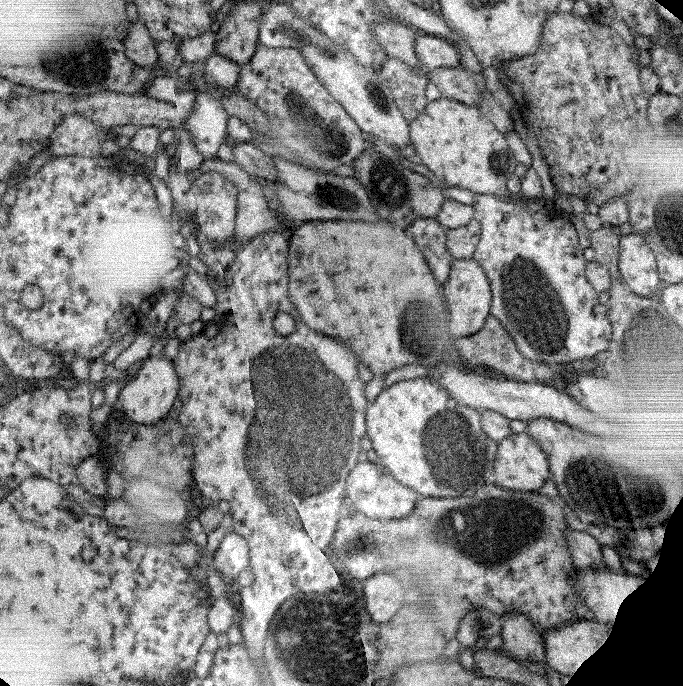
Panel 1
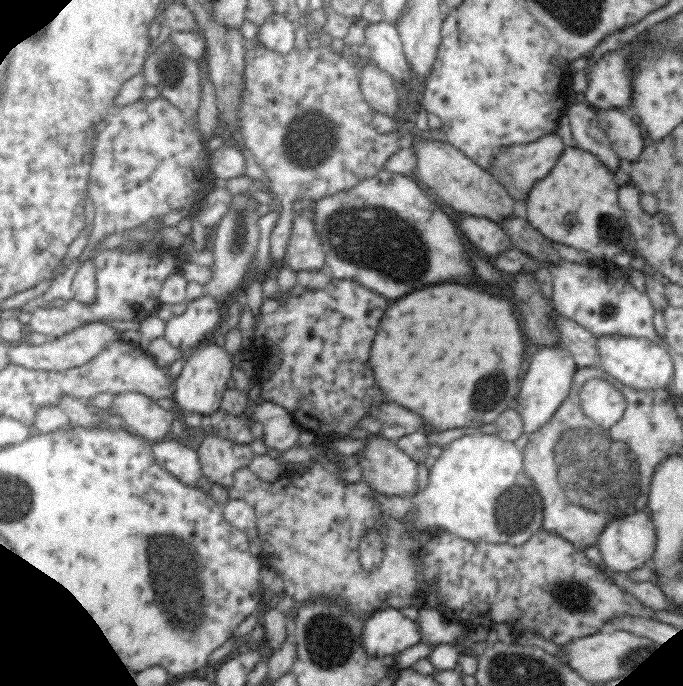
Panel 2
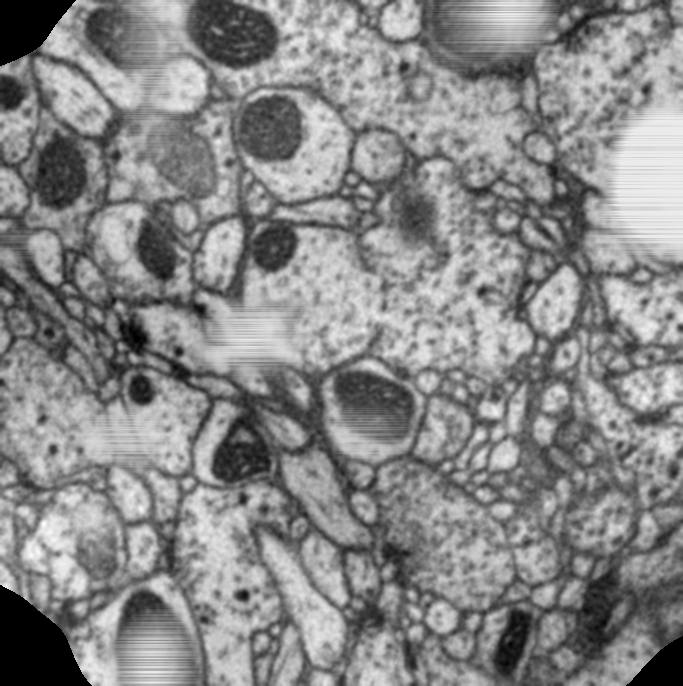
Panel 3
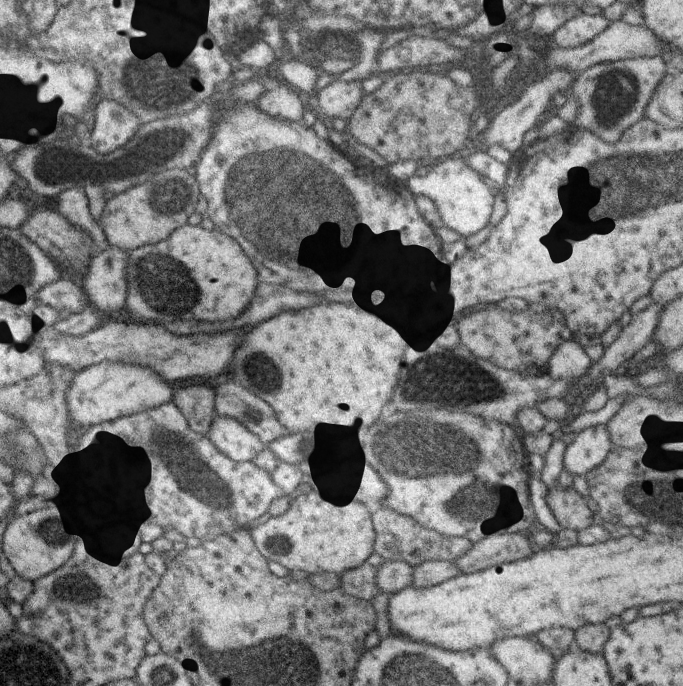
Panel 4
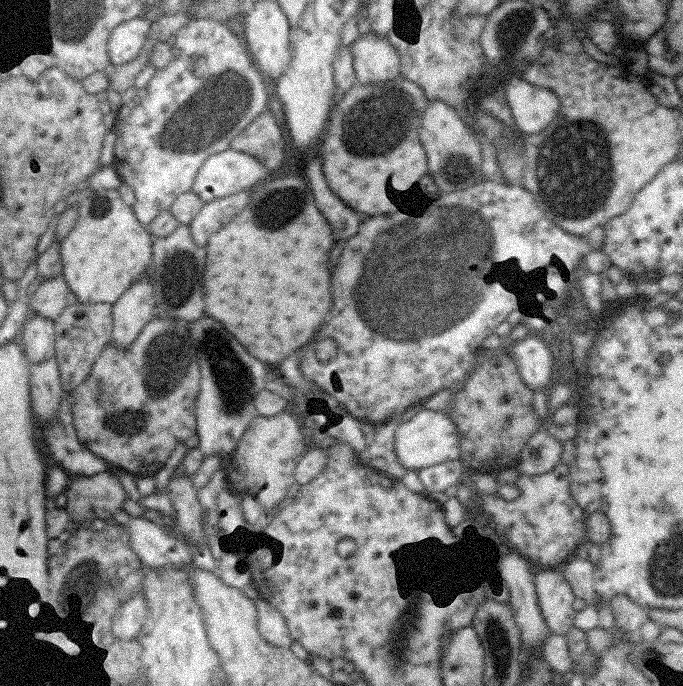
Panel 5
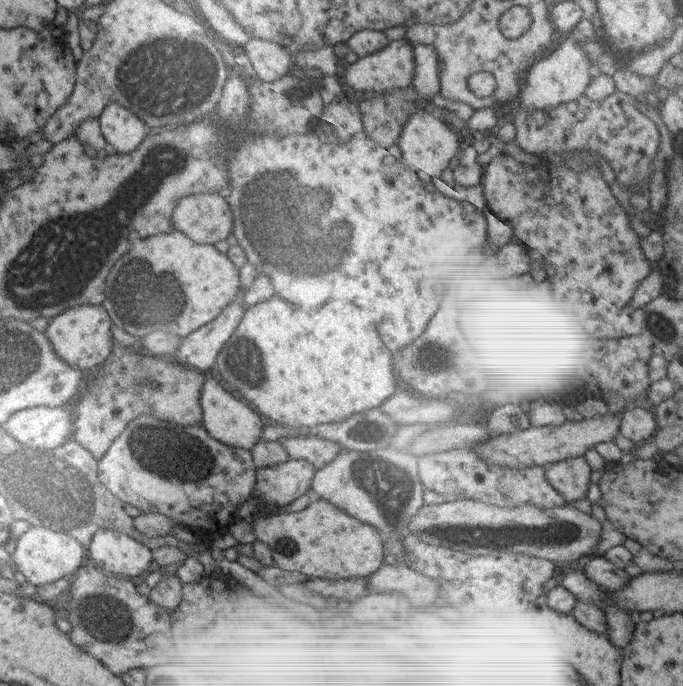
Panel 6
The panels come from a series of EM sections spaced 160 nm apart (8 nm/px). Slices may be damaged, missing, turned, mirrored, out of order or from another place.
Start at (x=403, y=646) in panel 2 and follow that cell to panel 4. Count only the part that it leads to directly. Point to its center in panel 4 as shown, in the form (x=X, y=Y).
(x=112, y=126)

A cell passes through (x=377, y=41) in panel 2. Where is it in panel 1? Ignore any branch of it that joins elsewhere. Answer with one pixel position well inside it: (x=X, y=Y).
(x=305, y=116)

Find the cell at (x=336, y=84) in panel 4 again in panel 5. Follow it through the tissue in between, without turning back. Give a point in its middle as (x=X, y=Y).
(x=535, y=363)

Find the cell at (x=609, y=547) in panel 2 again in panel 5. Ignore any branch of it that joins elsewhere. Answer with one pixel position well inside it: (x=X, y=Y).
(x=374, y=60)

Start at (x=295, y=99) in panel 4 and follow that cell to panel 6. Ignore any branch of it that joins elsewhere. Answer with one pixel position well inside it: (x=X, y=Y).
(x=270, y=62)

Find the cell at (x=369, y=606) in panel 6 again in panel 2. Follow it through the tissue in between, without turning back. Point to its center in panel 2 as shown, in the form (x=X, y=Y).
(x=628, y=138)

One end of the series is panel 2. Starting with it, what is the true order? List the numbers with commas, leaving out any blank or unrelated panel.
2, 3, 6, 1, 5, 4

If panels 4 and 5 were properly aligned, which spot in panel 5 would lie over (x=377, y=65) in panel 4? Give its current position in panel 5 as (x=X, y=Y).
(x=553, y=383)

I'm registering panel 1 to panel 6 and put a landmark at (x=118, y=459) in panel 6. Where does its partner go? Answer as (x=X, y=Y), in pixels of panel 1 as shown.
(x=581, y=340)

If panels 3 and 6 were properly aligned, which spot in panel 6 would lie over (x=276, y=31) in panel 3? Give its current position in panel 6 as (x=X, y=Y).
(x=61, y=234)

